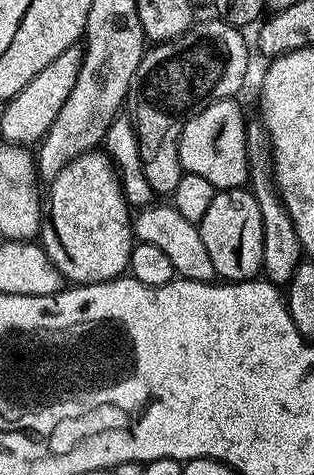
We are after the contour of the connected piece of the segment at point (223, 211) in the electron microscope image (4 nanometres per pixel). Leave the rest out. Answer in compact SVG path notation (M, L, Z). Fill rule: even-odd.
M235 187L229 191L217 191L206 217L198 225L200 236L214 261L217 276L224 281L247 281L261 274L262 261L262 212L251 190Z

